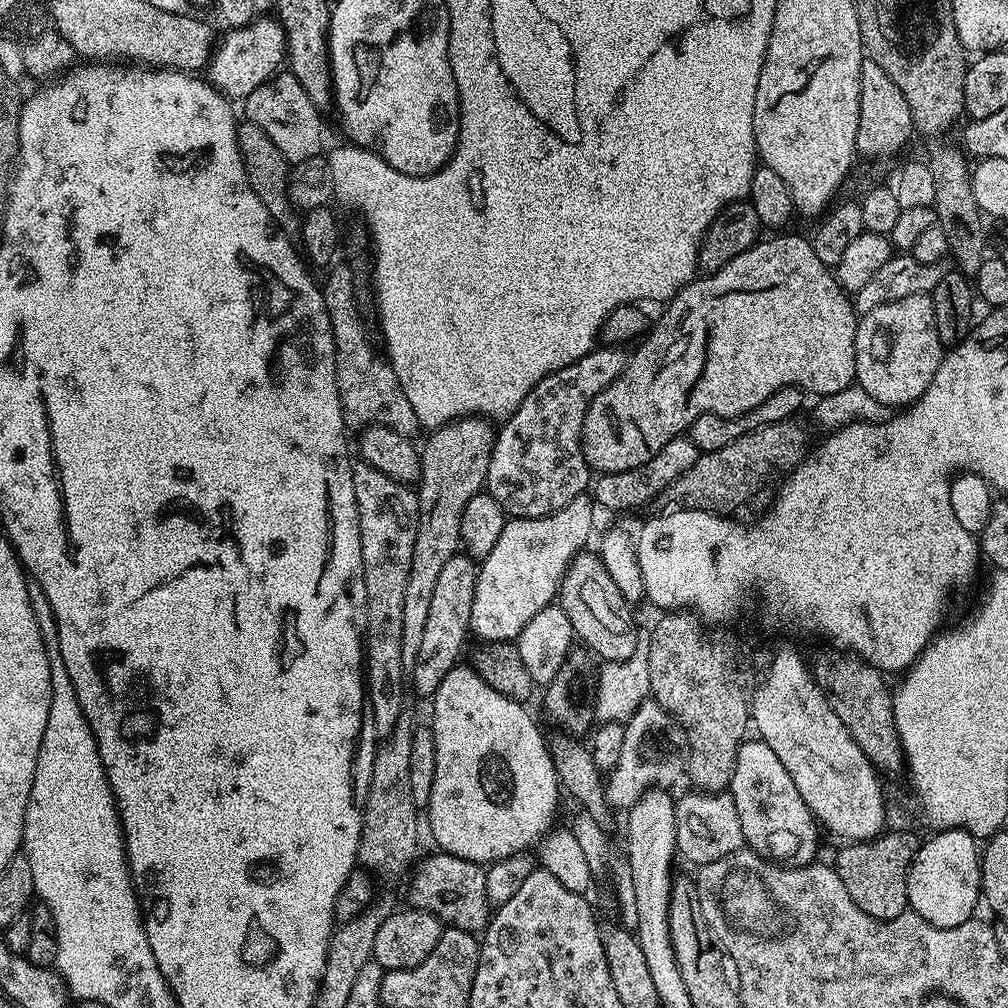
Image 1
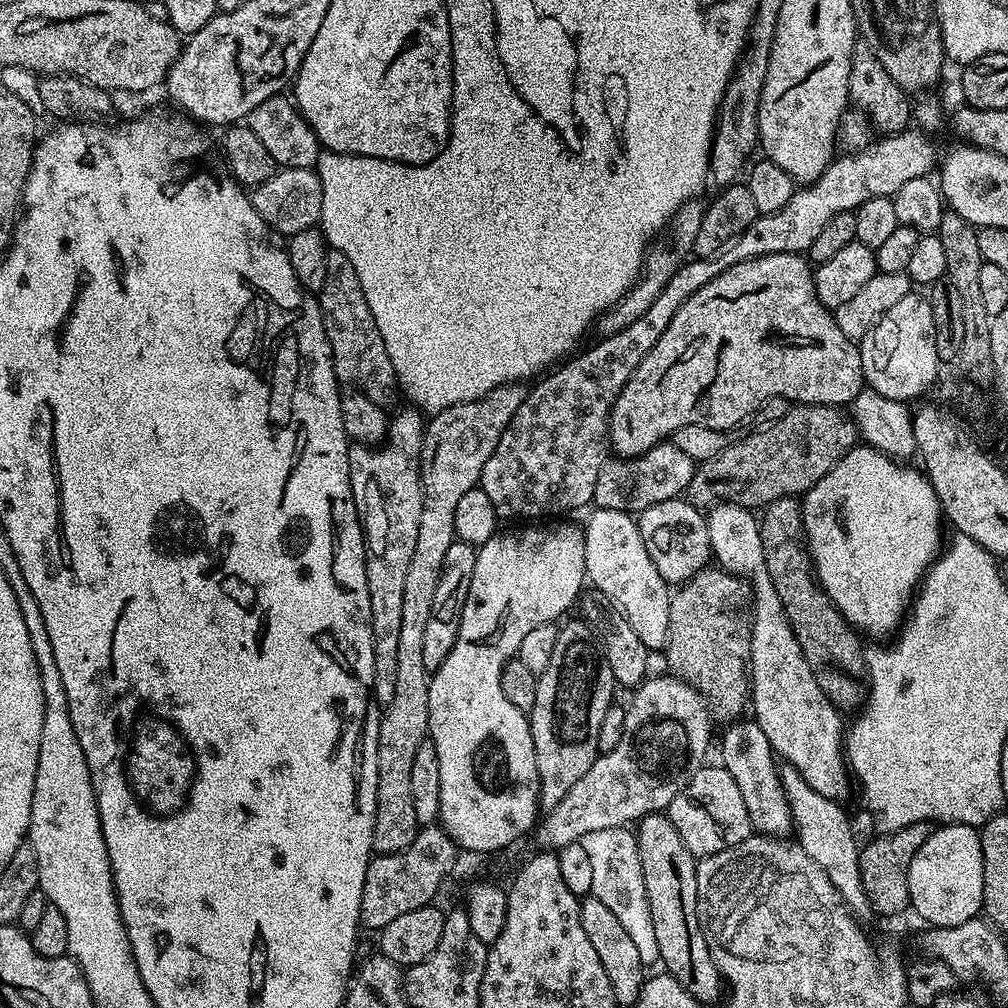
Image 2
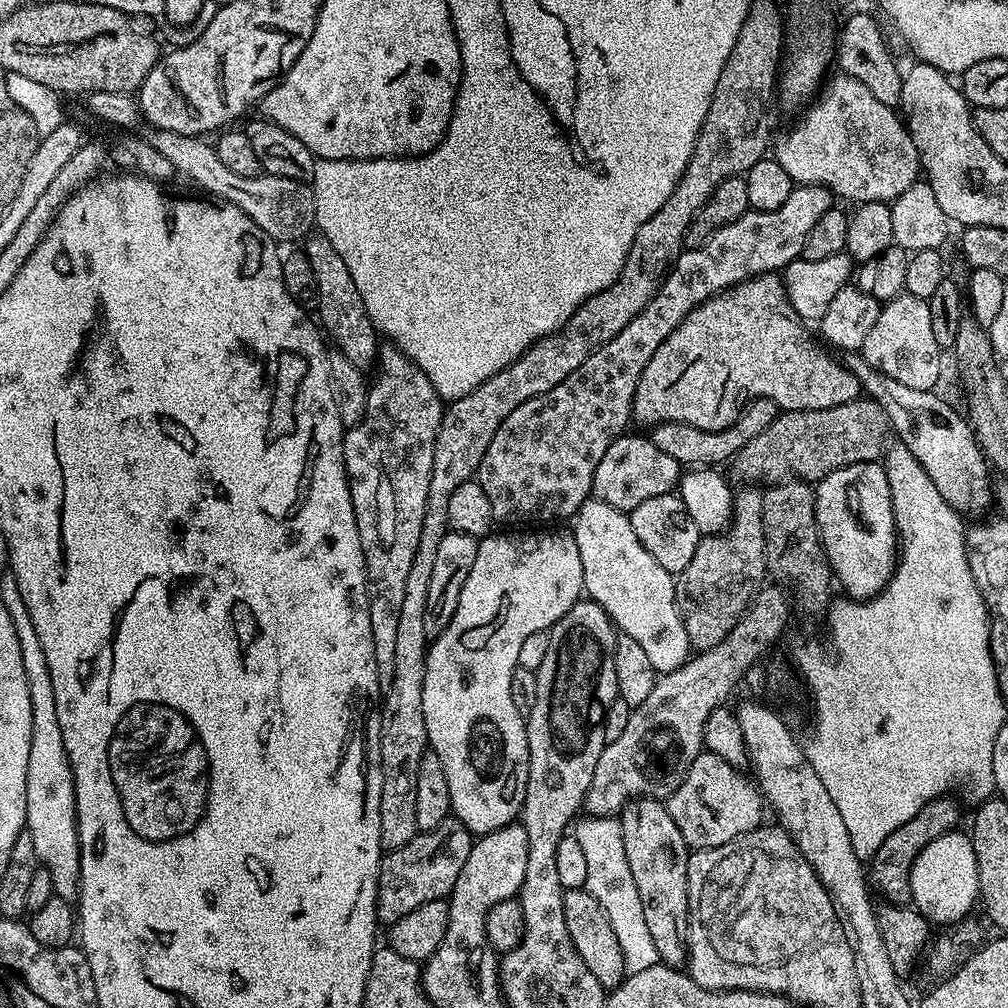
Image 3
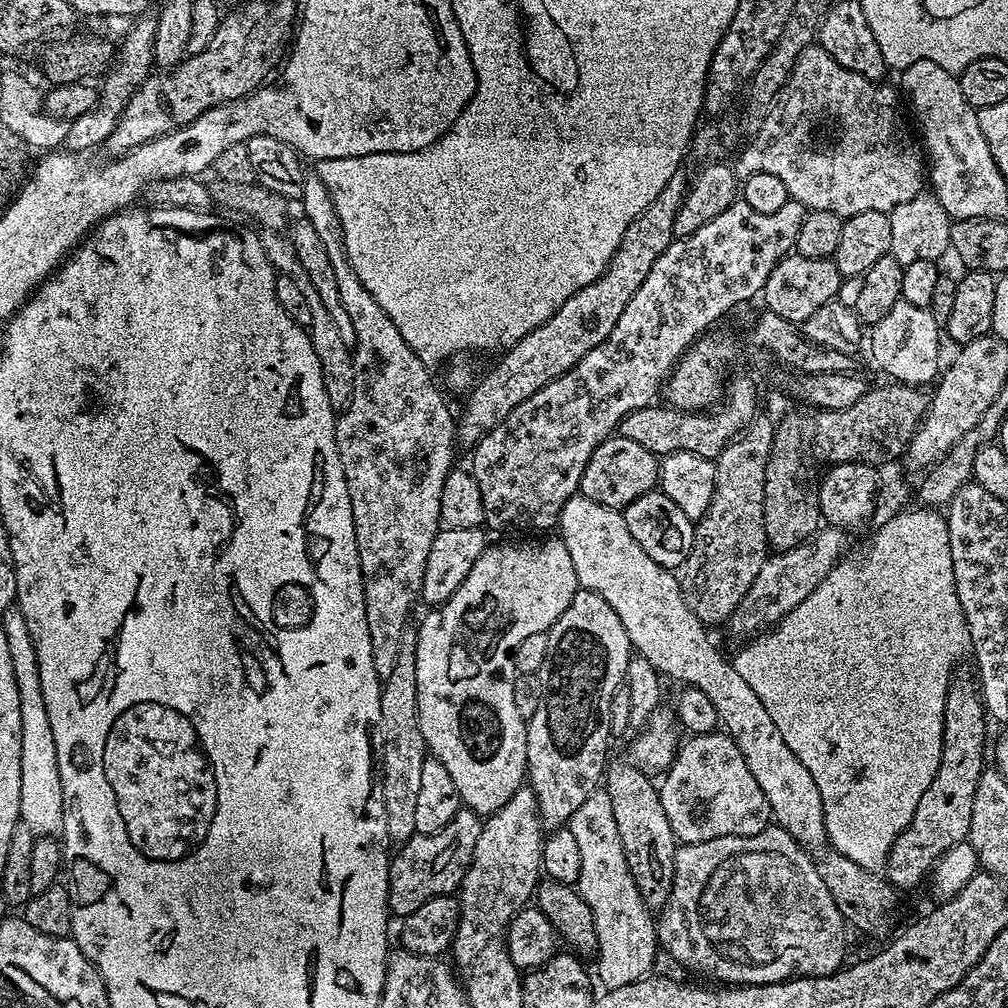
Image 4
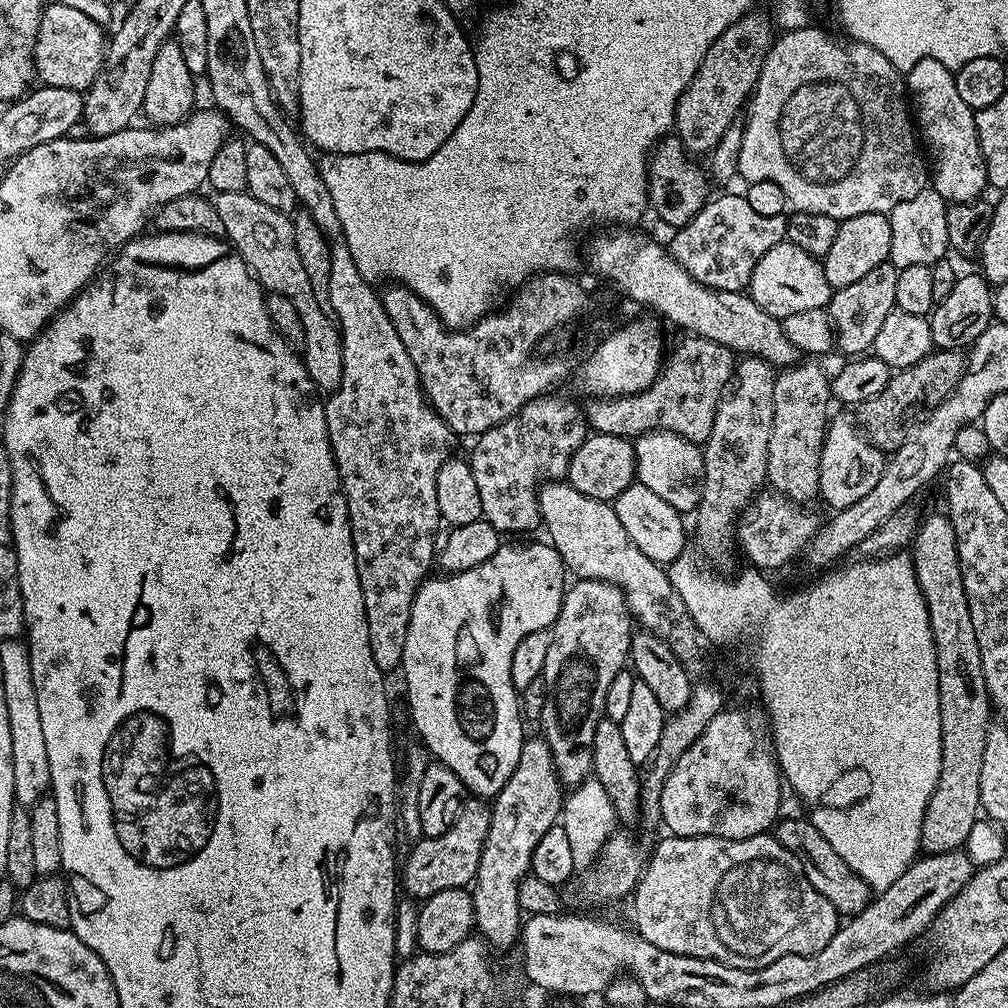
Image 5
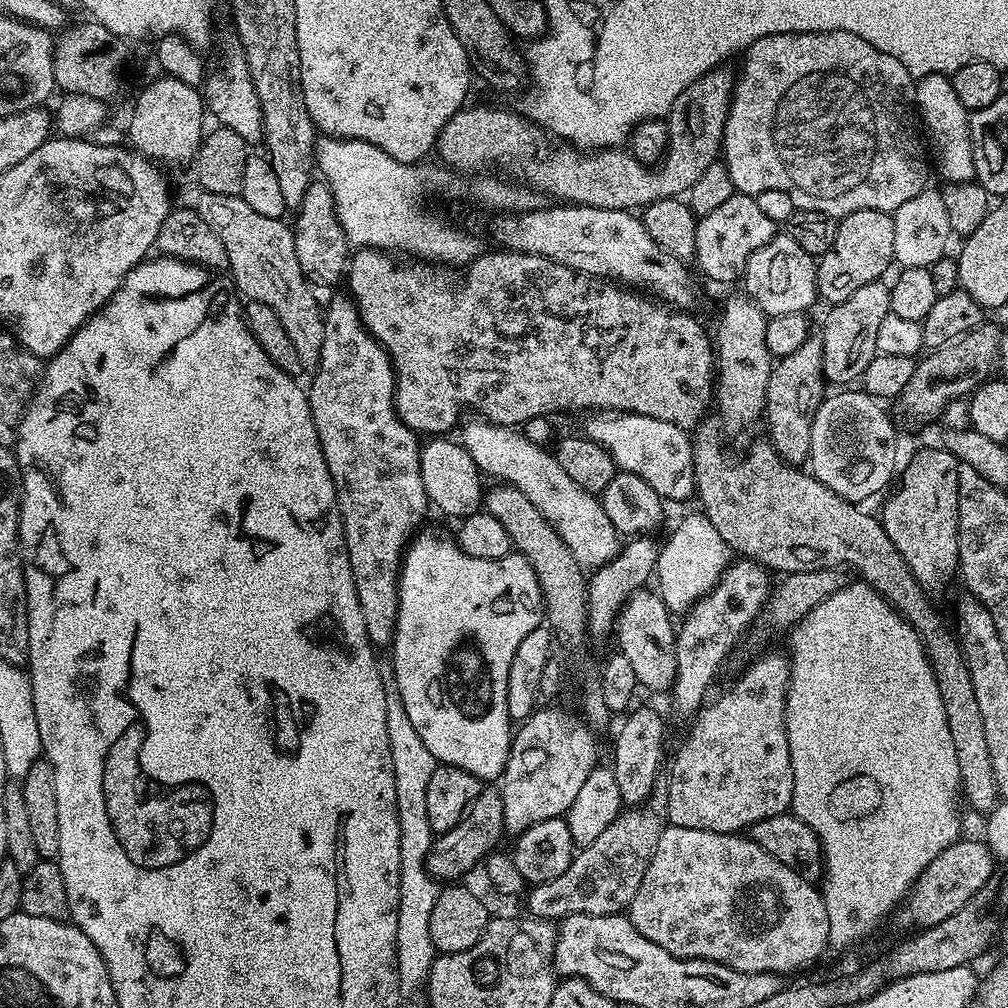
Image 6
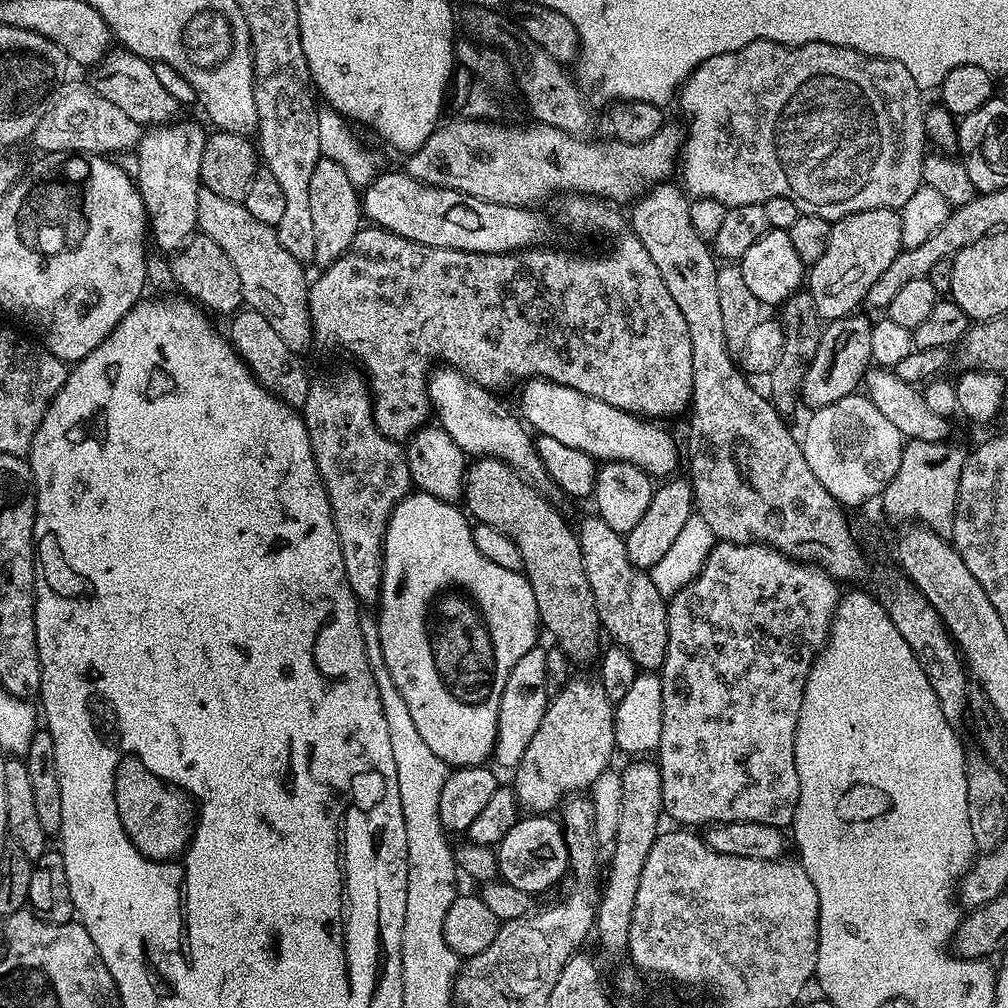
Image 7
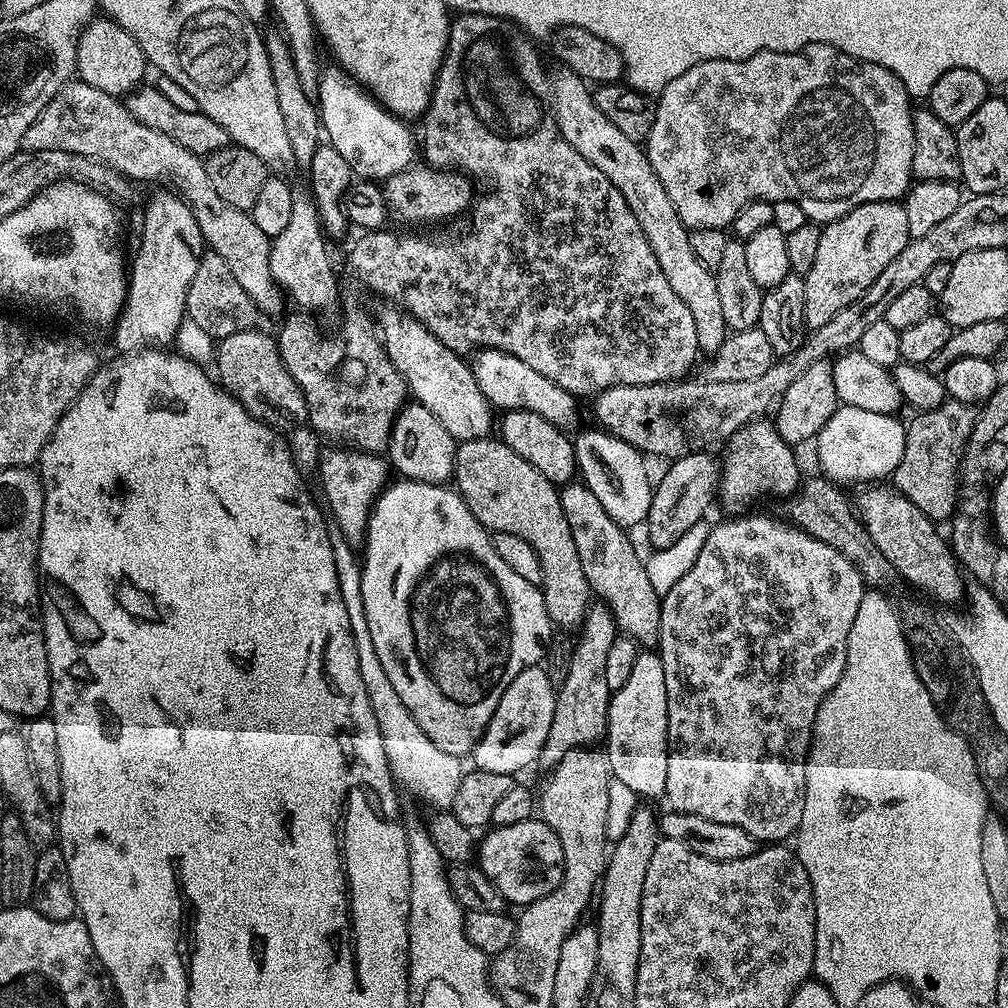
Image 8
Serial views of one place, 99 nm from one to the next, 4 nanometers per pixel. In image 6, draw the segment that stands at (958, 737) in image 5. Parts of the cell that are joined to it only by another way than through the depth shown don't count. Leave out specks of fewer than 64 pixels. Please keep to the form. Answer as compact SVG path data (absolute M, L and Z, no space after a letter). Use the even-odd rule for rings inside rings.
M921 447L920 452L912 456L908 469L899 477L898 483L887 493L888 501L884 509L878 512L880 525L886 530L886 538L894 542L894 550L910 566L918 586L924 592L940 592L952 579L957 579L960 567L960 531L958 530L958 470L961 463L941 448Z

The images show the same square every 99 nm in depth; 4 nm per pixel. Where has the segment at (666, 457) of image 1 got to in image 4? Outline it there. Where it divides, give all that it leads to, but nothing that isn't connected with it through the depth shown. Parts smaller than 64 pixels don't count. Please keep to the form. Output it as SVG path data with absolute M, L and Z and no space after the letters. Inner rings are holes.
M613 434L602 442L602 446L598 446L598 450L594 450L594 454L590 454L586 470L582 470L579 495L607 508L623 510L630 506L630 502L634 502L634 498L642 498L642 494L653 491L659 482L660 460L657 456L638 442Z

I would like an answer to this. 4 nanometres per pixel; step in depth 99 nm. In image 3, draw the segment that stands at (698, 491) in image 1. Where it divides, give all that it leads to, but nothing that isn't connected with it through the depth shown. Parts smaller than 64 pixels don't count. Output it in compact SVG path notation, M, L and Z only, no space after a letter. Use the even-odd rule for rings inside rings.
M857 398L842 406L830 406L826 410L781 411L758 438L750 438L746 446L737 452L730 461L730 469L738 479L752 486L771 486L782 484L786 480L819 482L826 479L834 470L842 470L855 464L870 464L883 457L890 443L890 425L888 415L882 406L871 398Z

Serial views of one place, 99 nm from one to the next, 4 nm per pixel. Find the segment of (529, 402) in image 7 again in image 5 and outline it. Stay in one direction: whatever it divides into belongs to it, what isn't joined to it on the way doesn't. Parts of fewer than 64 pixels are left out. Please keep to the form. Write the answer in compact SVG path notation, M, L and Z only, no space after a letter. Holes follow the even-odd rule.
M647 432L645 436L635 437L634 447L636 449L636 480L649 490L654 490L658 498L670 502L674 510L681 514L695 513L702 498L702 485L704 484L704 453L701 445L690 442L673 432Z

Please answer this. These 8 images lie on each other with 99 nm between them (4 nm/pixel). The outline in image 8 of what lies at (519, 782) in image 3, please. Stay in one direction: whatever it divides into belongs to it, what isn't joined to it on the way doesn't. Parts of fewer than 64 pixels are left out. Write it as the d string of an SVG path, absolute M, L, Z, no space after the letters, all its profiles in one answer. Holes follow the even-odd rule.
M403 478L397 481L397 484L396 481L389 483L377 498L368 519L368 532L364 535L360 573L366 623L370 626L370 639L374 642L374 650L378 650L378 659L382 661L382 667L385 668L398 698L402 698L402 702L406 702L406 710L414 714L414 722L418 722L418 726L422 726L426 733L426 738L446 750L446 754L464 758L467 757L467 752L469 755L475 749L476 743L482 738L502 694L506 694L506 686L510 686L510 682L514 682L514 678L518 678L522 670L535 668L545 659L554 625L546 614L543 591L537 585L526 582L526 578L514 574L514 570L510 570L510 566L506 566L506 562L498 558L498 550L494 550L488 529L480 525L474 514L470 514L459 492L442 484L427 484Z

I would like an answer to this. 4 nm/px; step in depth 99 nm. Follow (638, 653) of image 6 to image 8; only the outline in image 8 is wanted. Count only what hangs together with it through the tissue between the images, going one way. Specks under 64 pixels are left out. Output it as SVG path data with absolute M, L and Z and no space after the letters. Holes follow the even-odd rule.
M569 482L560 488L562 511L570 526L570 535L578 549L582 571L593 593L612 612L617 629L629 636L640 646L656 646L660 642L660 601L661 596L650 582L650 574L644 569L645 561L640 560L627 531L602 510L602 502L583 482Z

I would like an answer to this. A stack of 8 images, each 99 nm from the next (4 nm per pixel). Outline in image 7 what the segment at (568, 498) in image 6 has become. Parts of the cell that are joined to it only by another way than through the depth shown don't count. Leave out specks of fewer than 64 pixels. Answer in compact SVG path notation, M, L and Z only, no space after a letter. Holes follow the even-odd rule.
M440 366L428 377L428 401L432 403L435 419L436 416L440 419L437 420L439 427L444 428L446 434L450 434L450 438L454 438L454 442L458 442L458 446L465 454L472 458L495 456L497 460L506 462L515 472L525 476L527 480L531 480L533 484L547 485L549 483L548 475L536 453L533 433L526 427L523 419L513 409L512 413L496 396L499 395L495 391L478 386L478 382L462 375L456 368Z

